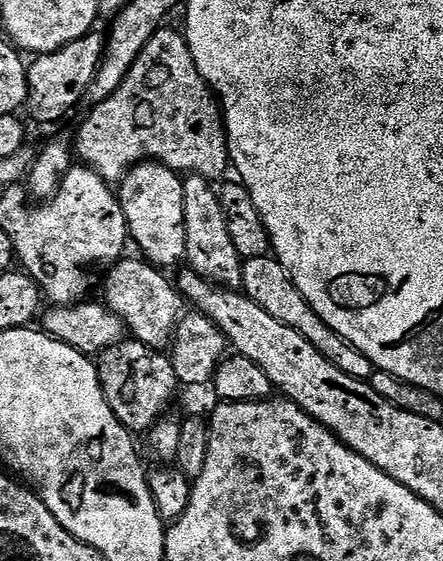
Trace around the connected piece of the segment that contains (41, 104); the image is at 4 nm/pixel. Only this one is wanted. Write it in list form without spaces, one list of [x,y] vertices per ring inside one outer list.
[[[93,31],[82,39],[71,41],[53,53],[41,53],[36,61],[27,66],[28,100],[26,110],[36,121],[48,125],[51,121],[60,121],[76,104],[85,100],[90,83],[96,77],[100,60],[104,57],[106,37],[103,32]]]

